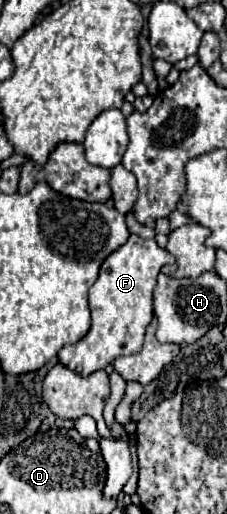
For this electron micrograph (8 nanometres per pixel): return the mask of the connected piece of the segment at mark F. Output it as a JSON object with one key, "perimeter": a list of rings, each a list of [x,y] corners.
{"perimeter":[[[135,234],[117,248],[99,270],[97,282],[89,288],[89,310],[91,310],[91,328],[83,340],[73,346],[59,350],[59,362],[81,374],[89,376],[95,370],[103,370],[119,356],[137,354],[143,346],[145,328],[153,318],[153,288],[161,266],[173,264],[175,258],[157,246],[157,242],[143,240]]]}

